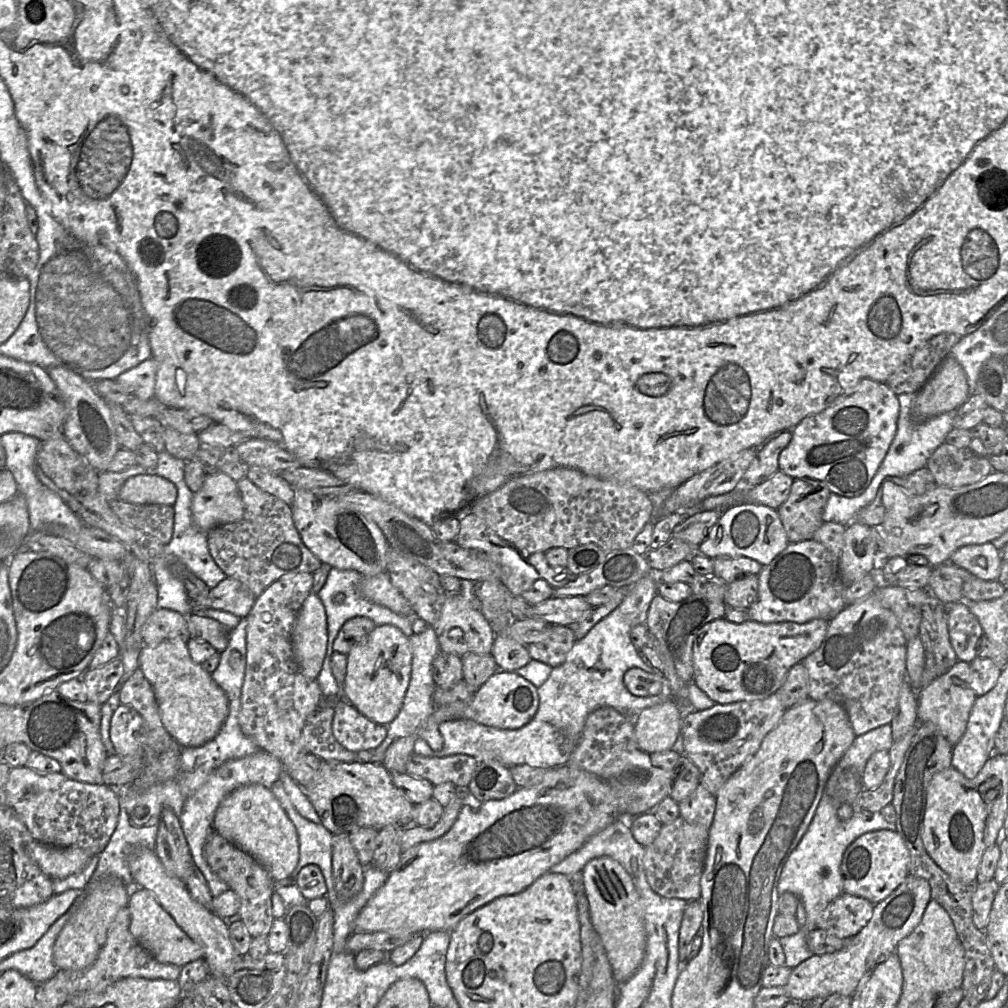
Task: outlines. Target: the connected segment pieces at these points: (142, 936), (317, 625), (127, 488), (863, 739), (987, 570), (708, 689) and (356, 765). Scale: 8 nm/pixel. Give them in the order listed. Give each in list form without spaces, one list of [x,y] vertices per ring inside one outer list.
[[[133,889],[127,905],[132,935],[157,961],[183,967],[189,962],[203,958],[203,949],[178,926],[149,890]]]
[[[310,593],[304,601],[292,631],[295,660],[301,673],[316,680],[327,649],[327,617],[318,594]]]
[[[146,473],[129,478],[120,488],[118,499],[139,505],[174,506],[177,489],[169,480],[153,473]]]
[[[891,724],[879,726],[856,736],[851,746],[834,768],[844,771],[857,771],[863,774],[871,755],[881,750],[888,751],[893,742]]]
[[[991,542],[957,549],[949,562],[983,580],[996,581],[1001,572],[1001,551]]]
[[[718,618],[705,624],[693,644],[693,682],[715,703],[729,704],[737,701],[761,700],[775,693],[783,684],[789,670],[823,642],[829,620],[812,619],[805,623],[790,621],[760,623],[751,619],[734,623]]]
[[[325,761],[311,787],[304,790],[320,817],[321,824],[333,836],[351,834],[359,828],[381,830],[388,824],[412,825],[414,805],[394,785],[391,773],[381,763]]]

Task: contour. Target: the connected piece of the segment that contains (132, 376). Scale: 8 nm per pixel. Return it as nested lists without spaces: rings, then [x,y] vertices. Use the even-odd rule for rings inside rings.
[[[149,358],[121,373],[115,381],[136,398],[146,401],[155,395],[156,372],[157,362]]]

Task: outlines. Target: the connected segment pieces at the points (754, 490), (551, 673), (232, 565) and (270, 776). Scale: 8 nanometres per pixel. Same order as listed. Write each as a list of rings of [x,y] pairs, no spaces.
[[[778,470],[770,478],[755,486],[742,484],[726,494],[710,496],[701,501],[706,510],[725,510],[737,503],[757,503],[778,509],[788,498],[793,478]]]
[[[656,570],[639,579],[628,588],[622,602],[606,617],[597,622],[590,631],[569,651],[565,661],[552,668],[535,659],[515,672],[530,681],[538,692],[539,704],[534,717],[519,729],[497,729],[476,723],[472,720],[446,720],[439,723],[440,733],[447,737],[447,743],[441,750],[433,750],[424,739],[417,737],[414,753],[427,757],[446,757],[466,754],[478,761],[496,761],[504,766],[529,765],[546,770],[568,763],[574,752],[587,716],[597,708],[612,707],[635,719],[645,709],[672,699],[667,684],[658,695],[640,697],[631,694],[623,683],[623,676],[630,668],[640,668],[663,677],[662,671],[646,664],[630,638],[631,629],[644,624],[661,573]]]
[[[246,477],[237,481],[237,486],[244,504],[242,519],[214,527],[207,533],[209,552],[226,577],[241,581],[258,598],[283,576],[317,571],[322,562],[302,542],[290,506],[264,492]]]
[[[259,749],[251,755],[223,763],[213,770],[207,780],[185,800],[179,821],[190,849],[193,864],[201,871],[213,897],[230,890],[229,886],[211,870],[203,854],[204,845],[214,830],[214,818],[219,804],[229,793],[245,785],[260,784],[271,788],[283,771],[283,765],[278,758]]]

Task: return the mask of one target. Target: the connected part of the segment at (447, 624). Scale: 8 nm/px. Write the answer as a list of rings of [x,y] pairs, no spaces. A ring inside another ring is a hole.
[[[460,592],[448,593],[441,615],[433,626],[440,651],[460,657],[467,653],[491,654],[494,644],[494,631],[480,610],[474,609]]]

